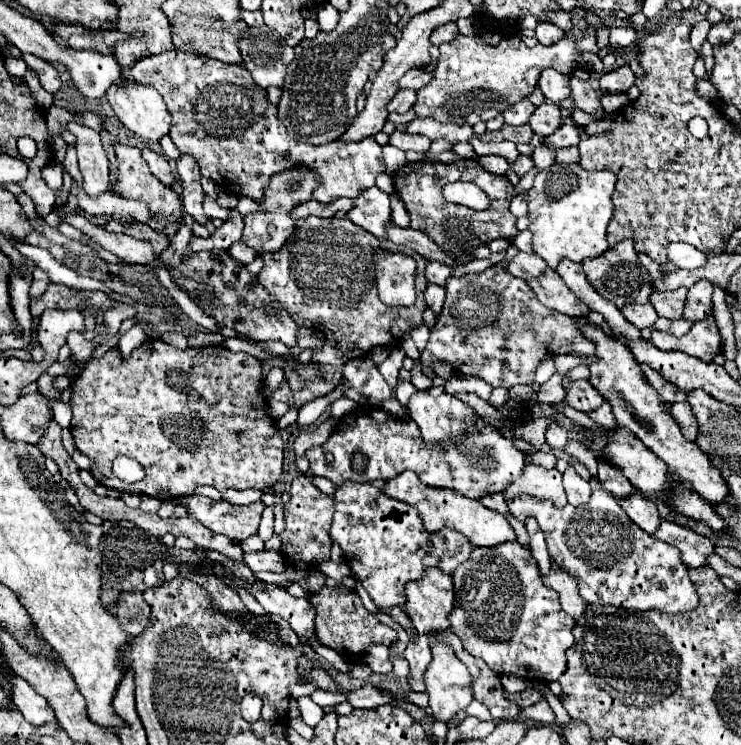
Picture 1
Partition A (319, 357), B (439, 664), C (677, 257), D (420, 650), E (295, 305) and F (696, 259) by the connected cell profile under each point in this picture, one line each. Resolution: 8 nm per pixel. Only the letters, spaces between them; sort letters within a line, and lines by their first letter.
A E
B
C F
D

